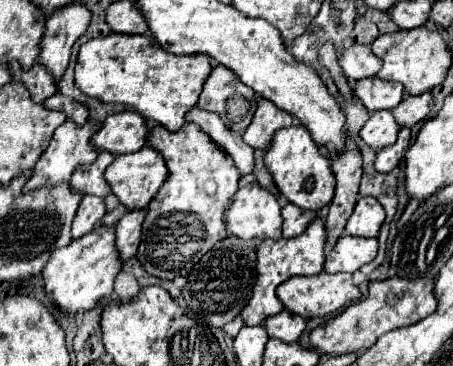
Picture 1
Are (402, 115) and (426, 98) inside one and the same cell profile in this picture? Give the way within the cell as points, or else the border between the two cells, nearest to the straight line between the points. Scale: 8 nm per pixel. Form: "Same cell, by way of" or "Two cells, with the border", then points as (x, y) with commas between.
Same cell, by way of (413, 108)

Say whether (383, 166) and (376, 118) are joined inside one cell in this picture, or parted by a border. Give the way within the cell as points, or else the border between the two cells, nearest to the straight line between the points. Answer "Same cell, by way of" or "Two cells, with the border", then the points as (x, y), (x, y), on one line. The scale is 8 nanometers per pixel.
Two cells, with the border (378, 151), (381, 151), (383, 148), (386, 148), (387, 146), (391, 146), (391, 144), (394, 144), (397, 141), (399, 132), (401, 131), (402, 127)

